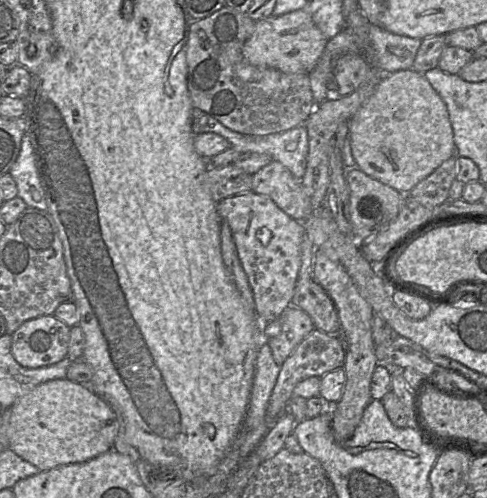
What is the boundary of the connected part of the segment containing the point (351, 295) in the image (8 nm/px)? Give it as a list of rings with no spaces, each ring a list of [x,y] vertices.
[[[316,251],[312,277],[329,295],[338,313],[345,338],[347,353],[344,363],[346,382],[342,397],[336,403],[332,419],[333,436],[339,444],[350,439],[358,426],[363,412],[371,397],[371,381],[377,364],[375,343],[372,336],[374,311],[371,305],[360,295],[357,287],[344,267],[328,258],[323,252]]]

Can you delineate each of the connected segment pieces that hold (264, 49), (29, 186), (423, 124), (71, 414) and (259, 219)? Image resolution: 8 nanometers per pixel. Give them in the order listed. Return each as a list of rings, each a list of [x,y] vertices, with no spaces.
[[[295,10],[256,21],[253,33],[243,44],[242,53],[253,66],[274,68],[284,73],[310,73],[321,58],[327,42],[311,15],[304,10]]]
[[[27,131],[24,134],[19,155],[8,173],[16,183],[18,196],[28,207],[47,210],[30,132]]]
[[[411,69],[380,78],[373,94],[349,120],[349,141],[361,171],[403,194],[456,155],[446,104],[423,74]]]
[[[68,378],[41,383],[10,407],[9,449],[40,471],[88,461],[113,448],[119,432],[116,412],[89,386]]]
[[[254,192],[242,193],[221,200],[217,203],[217,213],[231,229],[237,255],[251,289],[260,322],[279,320],[282,313],[291,306],[298,280],[301,245],[306,232],[304,224],[289,217],[268,196]]]

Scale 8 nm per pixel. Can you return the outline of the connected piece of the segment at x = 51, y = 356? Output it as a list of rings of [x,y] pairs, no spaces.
[[[42,315],[22,323],[11,334],[11,353],[25,368],[55,364],[68,352],[70,327],[53,315]]]

